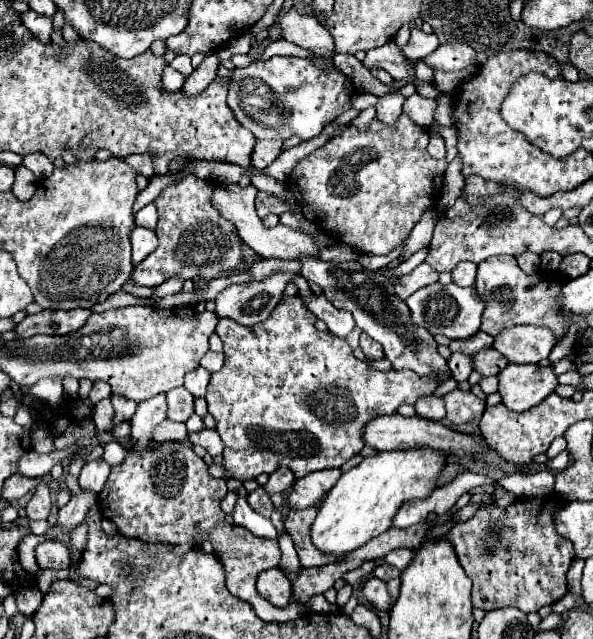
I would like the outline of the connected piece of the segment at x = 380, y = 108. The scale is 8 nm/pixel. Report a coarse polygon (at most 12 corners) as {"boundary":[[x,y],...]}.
{"boundary":[[399,92],[377,98],[377,120],[393,124],[405,98]]}

